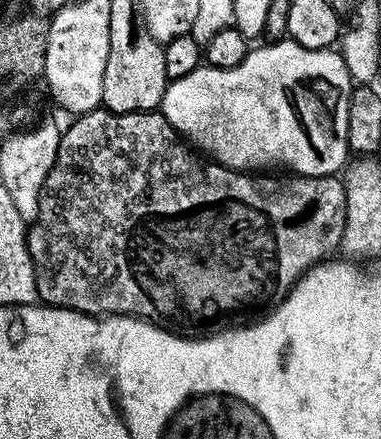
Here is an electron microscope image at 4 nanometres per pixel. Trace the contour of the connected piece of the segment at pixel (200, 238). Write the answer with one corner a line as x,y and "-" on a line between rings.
99,109
77,116
73,122
70,131
66,129
61,132
59,151
40,189
38,219
29,224
25,232
28,253
35,269
38,299
45,306
63,307
69,311
99,317
115,313
133,315
135,319
157,320
169,330
187,337
205,337
231,327
249,324
271,304
282,303
308,268
331,258
342,246
346,220
346,185
341,178
333,175
286,173
283,174
283,179
273,179
270,176
273,174
270,173
235,171
233,167
226,167
223,163
203,157
197,150
189,151
186,148
189,146
174,130
174,126
162,116
161,110
115,115

